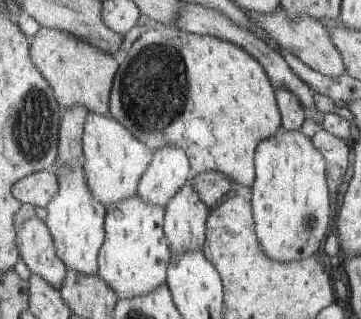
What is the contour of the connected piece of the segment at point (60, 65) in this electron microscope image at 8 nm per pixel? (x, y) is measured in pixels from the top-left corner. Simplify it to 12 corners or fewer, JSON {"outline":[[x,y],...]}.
{"outline":[[41,27],[30,54],[63,111],[109,114],[120,63]]}

